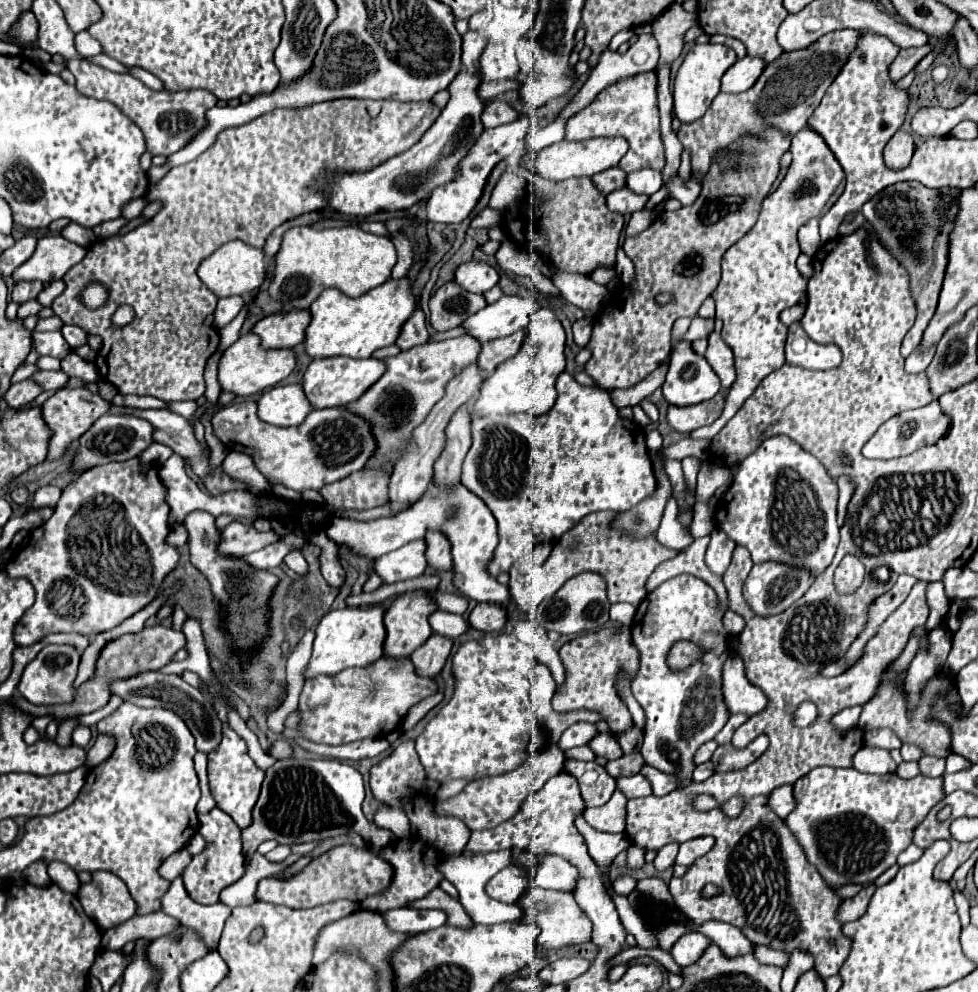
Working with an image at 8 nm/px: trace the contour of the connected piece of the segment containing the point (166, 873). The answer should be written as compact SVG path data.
M182 848L182 850L174 852L172 856L168 856L168 858L162 862L162 866L160 866L160 876L172 882L174 878L178 878L178 876L184 872L184 868L186 868L188 864L190 864L190 860L188 860L188 850Z

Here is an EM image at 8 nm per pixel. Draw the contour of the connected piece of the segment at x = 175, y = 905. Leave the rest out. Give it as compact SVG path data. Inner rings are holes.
M182 878L174 880L170 890L162 898L162 912L174 916L180 924L194 928L206 942L208 950L218 946L226 918L231 914L231 908L221 902L202 906L186 896L182 886Z

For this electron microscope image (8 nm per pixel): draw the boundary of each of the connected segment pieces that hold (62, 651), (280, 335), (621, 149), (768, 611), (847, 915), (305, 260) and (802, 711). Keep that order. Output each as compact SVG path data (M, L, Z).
M46 646L24 670L18 692L30 704L70 704L74 700L74 678L78 674L80 654L72 646Z
M290 310L256 322L254 334L260 336L264 348L294 348L304 340L308 324L310 310Z
M590 138L582 142L556 142L536 154L536 172L548 180L566 180L572 176L594 176L616 166L628 152L628 142L624 138Z
M766 562L766 564L756 564L752 572L748 574L746 586L744 586L744 598L752 604L754 612L758 616L772 616L784 612L790 604L794 604L814 582L814 576L810 574L808 568L796 568L780 562Z
M868 884L854 898L844 900L842 910L838 912L838 920L840 922L854 922L854 920L858 920L858 916L862 916L866 912L868 902L870 902L870 898L872 898L874 892L876 892L876 886Z
M290 228L278 250L268 294L286 308L310 308L324 288L338 288L346 296L356 298L386 282L394 264L396 248L386 236L376 236L360 228Z
M804 702L804 704L798 708L798 712L796 712L796 724L798 724L798 726L810 726L810 724L816 722L816 718L818 718L818 710L816 710L816 706L810 704L810 702Z

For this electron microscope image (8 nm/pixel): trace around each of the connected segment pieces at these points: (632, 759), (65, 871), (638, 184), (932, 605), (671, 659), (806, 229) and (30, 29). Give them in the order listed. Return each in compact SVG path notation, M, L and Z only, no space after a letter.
M640 752L625 754L619 759L607 762L605 769L614 779L628 777L640 772L644 760Z
M50 862L48 864L48 876L50 880L60 886L63 891L76 894L80 887L80 882L76 872L68 866L68 864L62 864L62 862Z
M652 168L634 170L634 172L628 174L626 184L628 184L628 188L632 192L652 196L654 192L658 192L658 188L662 188L662 172L660 170L652 170Z
M942 581L929 582L926 588L927 604L930 614L925 624L926 632L931 632L939 626L949 608L949 600L946 597Z
M678 642L672 650L670 650L670 656L668 656L668 664L670 668L678 670L678 668L686 668L688 664L692 664L696 658L698 658L700 650L694 648L690 642Z
M812 218L808 220L800 232L798 232L798 240L800 240L800 250L802 254L806 256L814 256L818 252L818 248L822 246L822 240L820 240L820 234L818 234L818 218Z
M26 12L26 16L22 16L18 24L14 24L10 36L14 36L14 40L20 44L32 44L36 42L36 32L38 32L38 22L34 20L32 12Z

